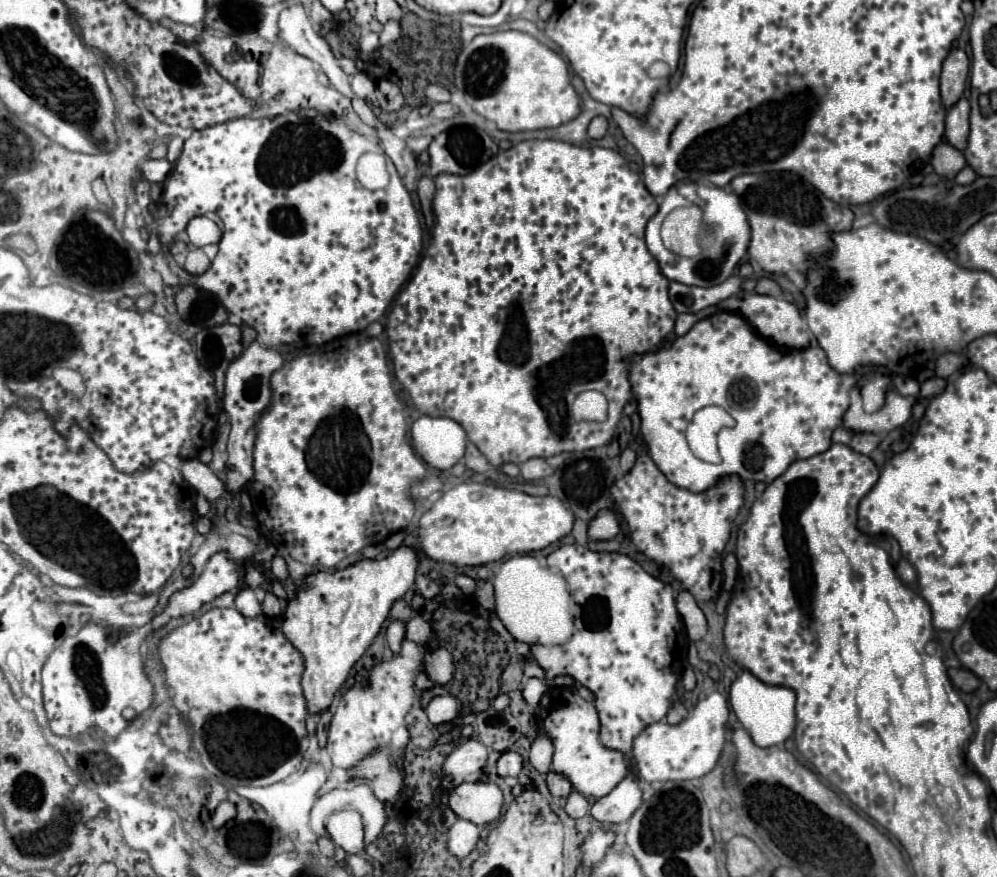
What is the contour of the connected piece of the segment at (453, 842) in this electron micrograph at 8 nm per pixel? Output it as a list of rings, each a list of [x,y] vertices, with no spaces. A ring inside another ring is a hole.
[[[457,819],[453,823],[453,827],[447,831],[447,835],[449,835],[447,847],[449,847],[451,855],[455,855],[457,859],[463,859],[475,849],[475,843],[481,837],[481,827],[471,821]]]

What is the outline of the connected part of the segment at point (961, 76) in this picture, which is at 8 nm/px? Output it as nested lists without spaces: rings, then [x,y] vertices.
[[[953,49],[949,53],[949,57],[943,63],[943,71],[941,71],[941,103],[945,109],[949,109],[951,105],[955,105],[963,91],[965,91],[965,81],[967,81],[967,73],[969,73],[969,59],[965,55],[965,51]]]

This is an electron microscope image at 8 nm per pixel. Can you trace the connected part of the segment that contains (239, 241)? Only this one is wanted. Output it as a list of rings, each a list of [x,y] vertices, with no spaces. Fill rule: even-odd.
[[[301,111],[301,113],[293,113],[293,115],[279,115],[273,119],[249,119],[249,117],[241,117],[241,119],[231,119],[219,125],[211,125],[207,129],[201,131],[193,131],[193,135],[185,141],[183,145],[183,153],[177,159],[177,163],[173,165],[173,171],[167,175],[167,179],[163,181],[163,201],[159,199],[157,205],[157,219],[155,219],[155,229],[163,247],[163,253],[171,265],[171,269],[183,277],[187,283],[209,291],[213,295],[217,295],[225,309],[229,313],[235,313],[243,319],[243,323],[247,323],[249,327],[253,327],[257,331],[257,341],[269,349],[277,349],[281,345],[291,345],[297,349],[303,349],[305,345],[323,345],[335,337],[347,335],[347,333],[355,333],[355,331],[363,331],[367,325],[379,321],[387,307],[391,305],[391,301],[395,299],[395,295],[399,293],[399,289],[409,281],[417,261],[419,261],[419,253],[421,253],[421,241],[423,241],[423,231],[421,231],[421,219],[417,209],[411,203],[411,197],[399,177],[399,173],[391,167],[391,181],[385,189],[379,191],[369,191],[365,189],[357,177],[355,177],[355,167],[357,161],[363,153],[367,151],[377,151],[377,143],[369,141],[367,137],[351,131],[343,119],[335,119],[335,117],[327,117],[327,115],[319,115],[315,111]],[[215,211],[223,223],[223,237],[219,243],[219,253],[215,257],[215,261],[211,263],[211,267],[203,273],[203,275],[189,275],[187,271],[183,271],[181,267],[177,267],[173,263],[173,255],[169,253],[169,245],[173,243],[173,237],[183,231],[187,227],[187,219],[195,217],[195,215],[203,215]]]

